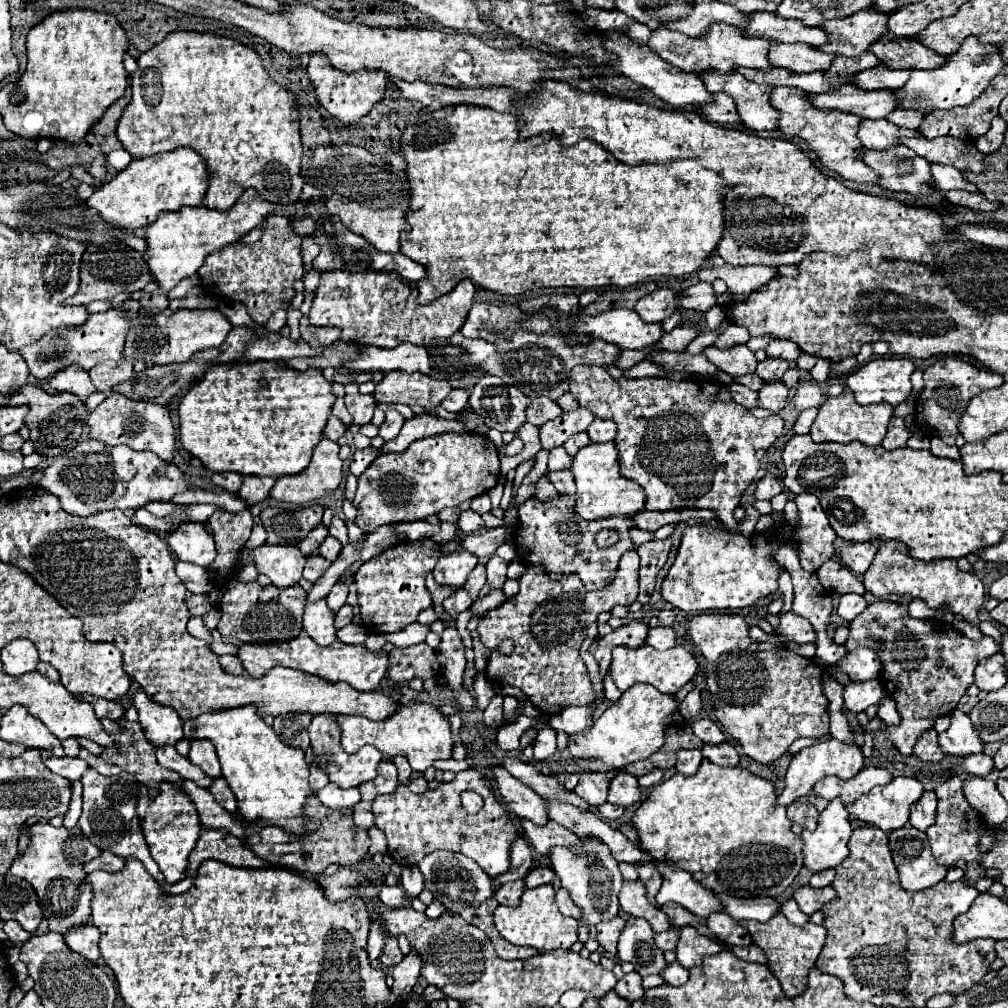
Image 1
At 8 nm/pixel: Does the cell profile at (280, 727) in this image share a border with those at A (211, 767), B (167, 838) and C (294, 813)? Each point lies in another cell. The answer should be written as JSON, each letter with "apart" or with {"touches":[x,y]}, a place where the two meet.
{"A":"apart","B":"apart","C":{"touches":[283,741]}}

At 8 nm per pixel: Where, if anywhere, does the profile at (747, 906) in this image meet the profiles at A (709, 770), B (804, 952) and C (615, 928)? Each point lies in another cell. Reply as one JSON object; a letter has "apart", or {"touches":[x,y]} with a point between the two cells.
{"A":{"touches":[747,897]},"B":{"touches":[760,921]},"C":"apart"}

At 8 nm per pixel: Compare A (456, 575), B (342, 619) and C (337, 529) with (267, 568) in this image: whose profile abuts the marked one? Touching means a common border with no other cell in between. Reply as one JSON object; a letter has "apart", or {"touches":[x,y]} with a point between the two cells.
{"A":"apart","B":"apart","C":"apart"}

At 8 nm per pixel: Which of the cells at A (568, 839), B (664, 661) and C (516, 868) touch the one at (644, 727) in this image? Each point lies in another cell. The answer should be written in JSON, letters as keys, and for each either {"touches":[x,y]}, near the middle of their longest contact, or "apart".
{"A":"apart","B":{"touches":[651,685]},"C":"apart"}

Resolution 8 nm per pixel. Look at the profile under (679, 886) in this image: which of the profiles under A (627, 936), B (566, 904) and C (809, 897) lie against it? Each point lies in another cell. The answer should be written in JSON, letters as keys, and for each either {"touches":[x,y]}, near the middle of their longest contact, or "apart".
{"A":"apart","B":"apart","C":"apart"}

